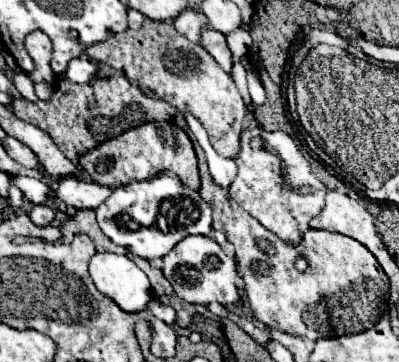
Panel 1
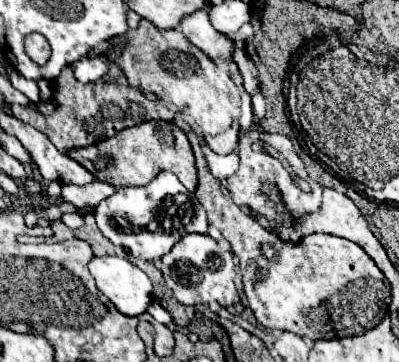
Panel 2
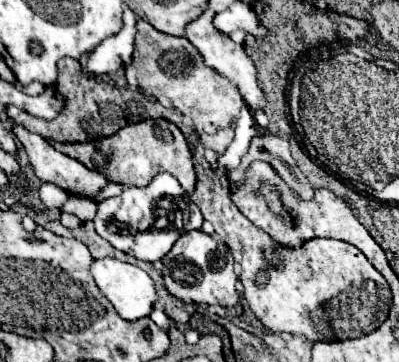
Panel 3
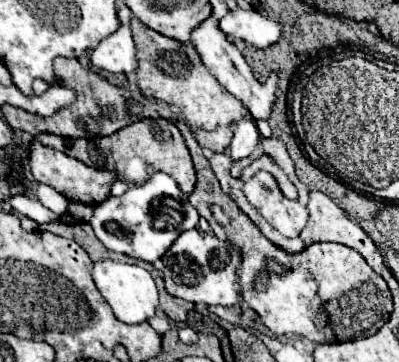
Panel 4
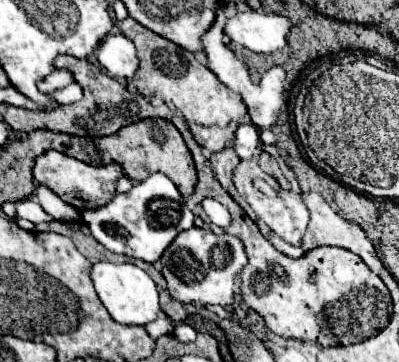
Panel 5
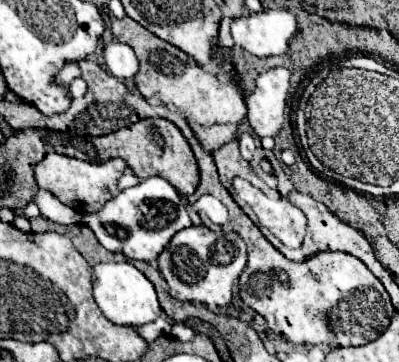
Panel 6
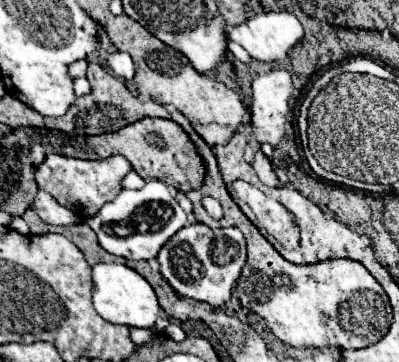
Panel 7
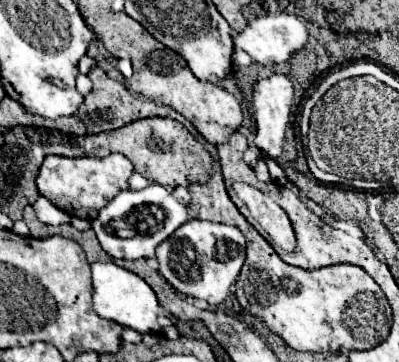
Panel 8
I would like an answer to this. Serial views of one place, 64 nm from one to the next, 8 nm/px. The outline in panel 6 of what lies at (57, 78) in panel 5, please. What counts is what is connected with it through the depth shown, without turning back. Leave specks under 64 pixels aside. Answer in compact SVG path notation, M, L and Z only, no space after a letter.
M66 64L60 72L58 72L58 82L60 84L70 84L74 78L80 76L80 68L76 64Z

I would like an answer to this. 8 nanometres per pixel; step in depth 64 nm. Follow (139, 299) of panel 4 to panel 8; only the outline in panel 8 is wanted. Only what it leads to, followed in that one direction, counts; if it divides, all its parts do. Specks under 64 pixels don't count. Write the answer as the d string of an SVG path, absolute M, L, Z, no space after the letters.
M94 262L90 264L92 270L92 302L94 302L94 312L100 318L114 320L120 326L132 328L136 332L160 332L160 326L156 322L158 314L158 298L154 290L134 272L128 272L114 262Z

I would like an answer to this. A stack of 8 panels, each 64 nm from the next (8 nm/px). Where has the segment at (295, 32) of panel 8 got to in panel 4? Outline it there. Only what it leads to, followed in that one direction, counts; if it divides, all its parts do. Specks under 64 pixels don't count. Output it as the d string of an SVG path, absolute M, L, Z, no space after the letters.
M238 8L234 12L228 12L220 20L220 28L224 34L234 36L260 50L276 44L282 36L282 24L258 14L256 10Z

